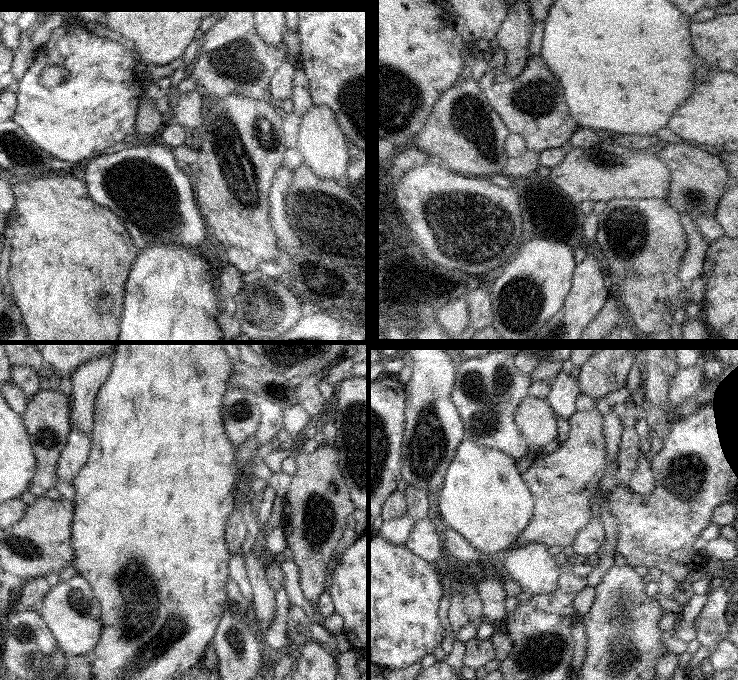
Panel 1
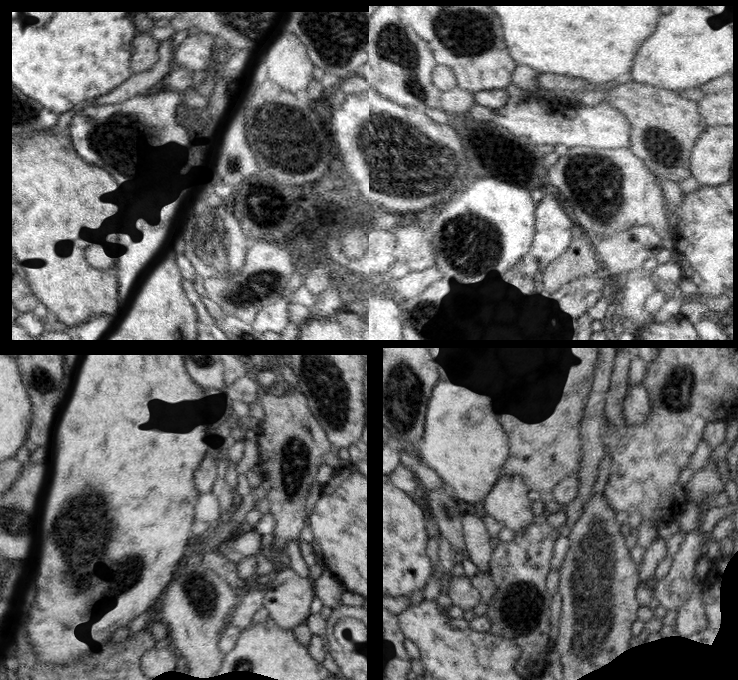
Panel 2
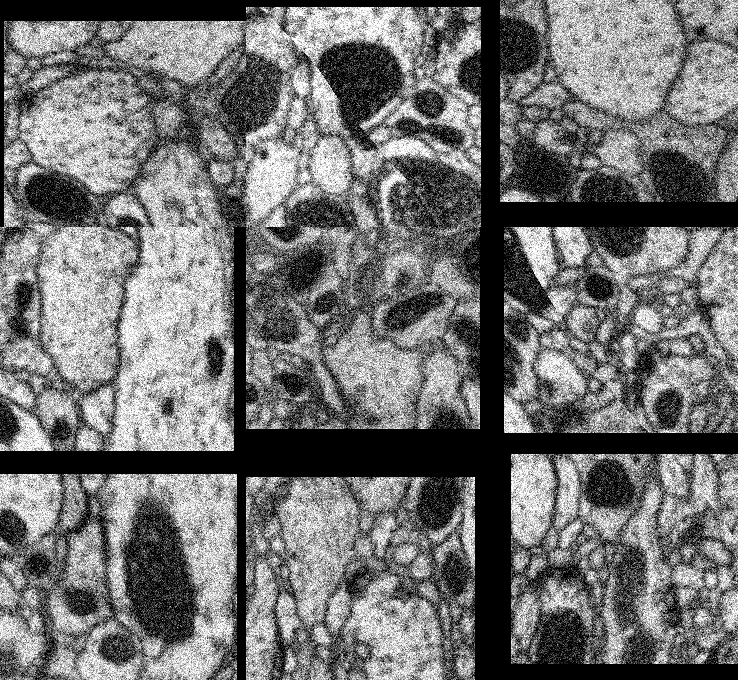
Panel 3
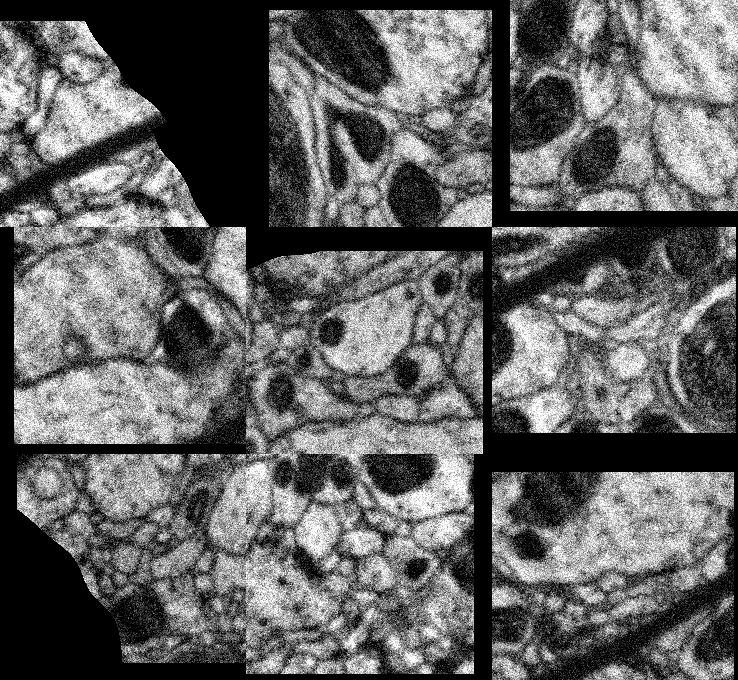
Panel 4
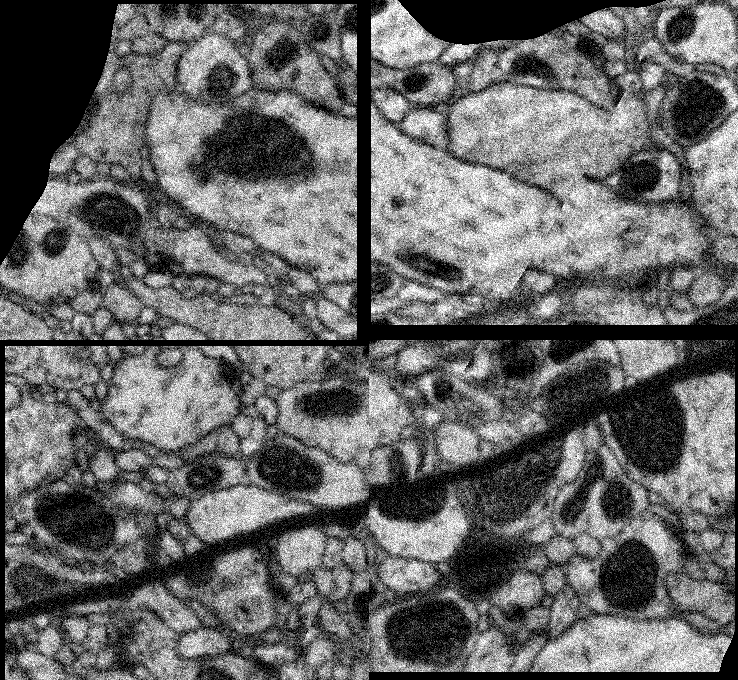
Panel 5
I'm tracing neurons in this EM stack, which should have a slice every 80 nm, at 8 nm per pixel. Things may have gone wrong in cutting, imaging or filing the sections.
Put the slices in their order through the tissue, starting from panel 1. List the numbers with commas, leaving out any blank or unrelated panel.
1, 2, 4, 5, 3

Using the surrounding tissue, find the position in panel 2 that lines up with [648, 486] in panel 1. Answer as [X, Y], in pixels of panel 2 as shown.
[636, 406]

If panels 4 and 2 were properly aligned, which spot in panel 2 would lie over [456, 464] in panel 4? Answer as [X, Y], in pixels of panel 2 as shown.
[487, 196]

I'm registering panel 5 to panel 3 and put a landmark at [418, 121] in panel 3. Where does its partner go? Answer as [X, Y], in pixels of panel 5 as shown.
[597, 482]

